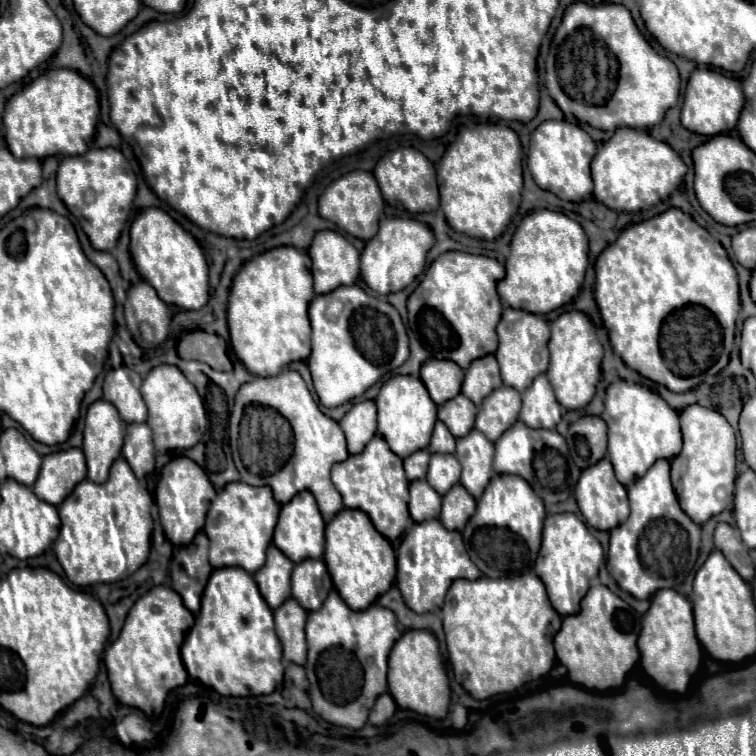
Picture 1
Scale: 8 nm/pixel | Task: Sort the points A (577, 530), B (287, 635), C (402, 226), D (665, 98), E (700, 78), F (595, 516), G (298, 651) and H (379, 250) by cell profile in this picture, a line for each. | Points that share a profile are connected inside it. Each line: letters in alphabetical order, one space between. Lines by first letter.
A
B G
C H
D
E
F

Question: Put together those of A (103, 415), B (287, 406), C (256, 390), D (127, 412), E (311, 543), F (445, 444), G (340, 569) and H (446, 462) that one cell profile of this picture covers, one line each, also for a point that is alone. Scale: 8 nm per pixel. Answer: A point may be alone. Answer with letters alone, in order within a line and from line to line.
A
B C
D
E
F
G
H

